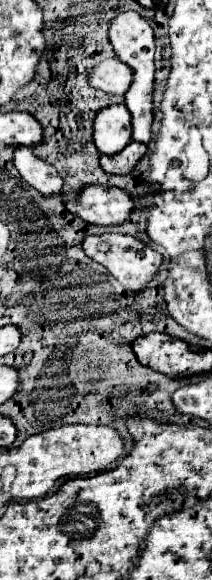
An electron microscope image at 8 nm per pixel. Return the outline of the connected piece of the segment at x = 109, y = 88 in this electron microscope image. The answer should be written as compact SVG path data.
M119 58L103 60L101 64L93 66L89 76L89 84L93 88L99 88L107 94L117 94L117 96L123 96L129 90L131 82L133 82L133 72Z

